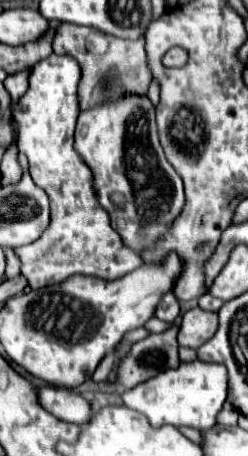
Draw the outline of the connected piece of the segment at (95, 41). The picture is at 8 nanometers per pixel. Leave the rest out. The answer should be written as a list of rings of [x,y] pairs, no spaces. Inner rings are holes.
[[[60,24],[52,42],[54,54],[72,56],[82,70],[82,78],[78,82],[78,102],[80,112],[90,110],[90,106],[98,106],[98,102],[106,102],[106,98],[118,98],[122,90],[130,90],[132,94],[148,94],[148,86],[152,82],[152,74],[146,64],[144,38],[140,40],[122,40],[110,34],[102,34],[88,26],[76,24]]]

